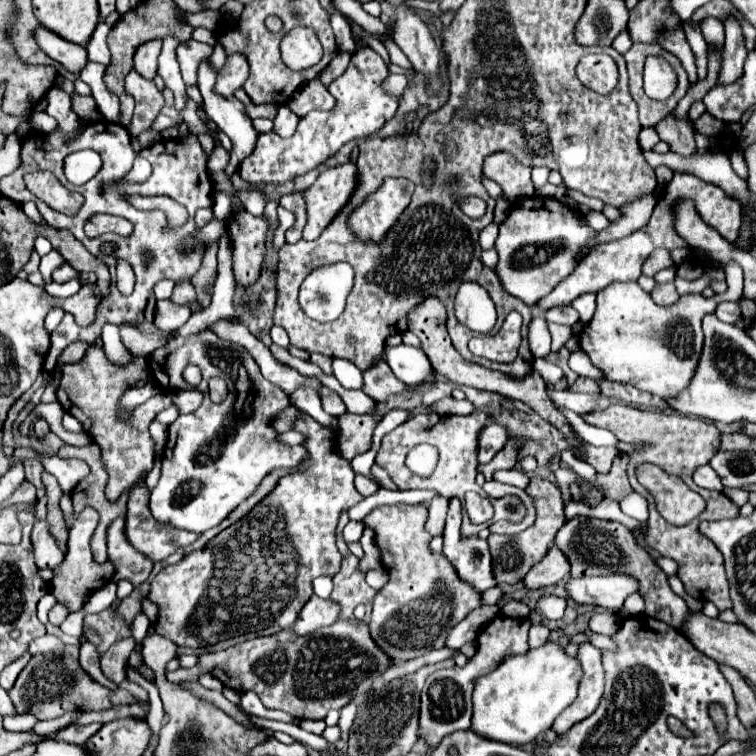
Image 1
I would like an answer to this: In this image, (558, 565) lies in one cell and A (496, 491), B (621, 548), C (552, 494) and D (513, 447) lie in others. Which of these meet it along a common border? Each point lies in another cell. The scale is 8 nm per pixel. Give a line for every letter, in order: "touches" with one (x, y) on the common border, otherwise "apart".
A: apart
B: touches (563, 555)
C: touches (545, 555)
D: apart

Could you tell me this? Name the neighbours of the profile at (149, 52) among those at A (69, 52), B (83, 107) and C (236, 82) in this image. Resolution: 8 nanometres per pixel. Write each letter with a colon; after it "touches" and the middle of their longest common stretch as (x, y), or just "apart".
A: apart
B: apart
C: apart

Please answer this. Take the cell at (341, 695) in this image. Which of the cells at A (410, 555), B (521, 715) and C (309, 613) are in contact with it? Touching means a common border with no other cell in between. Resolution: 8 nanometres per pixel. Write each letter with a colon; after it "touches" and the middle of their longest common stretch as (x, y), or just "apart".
A: touches (379, 645)
B: apart
C: touches (314, 631)

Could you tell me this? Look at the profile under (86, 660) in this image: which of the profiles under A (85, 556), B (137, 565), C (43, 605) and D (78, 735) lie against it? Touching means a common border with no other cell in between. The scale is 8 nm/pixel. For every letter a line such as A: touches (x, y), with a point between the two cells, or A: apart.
A: apart
B: apart
C: apart
D: apart

